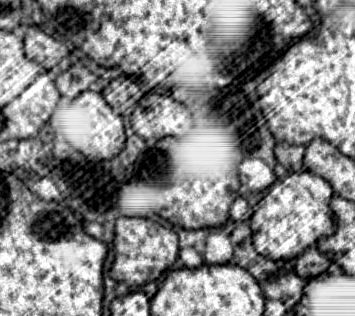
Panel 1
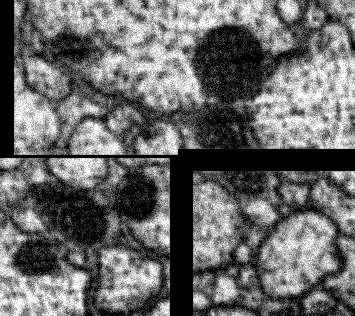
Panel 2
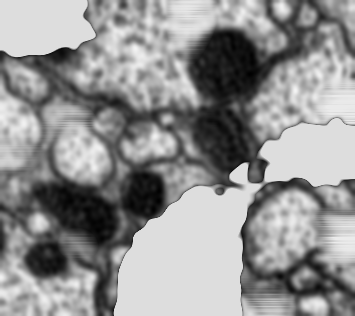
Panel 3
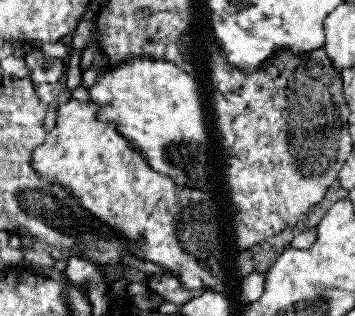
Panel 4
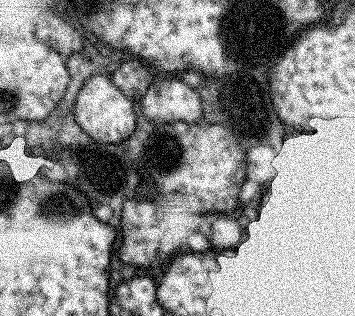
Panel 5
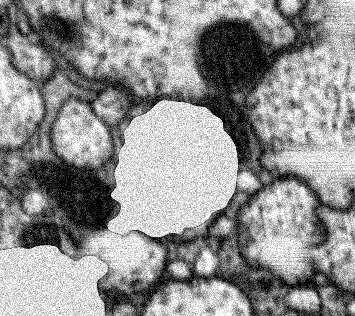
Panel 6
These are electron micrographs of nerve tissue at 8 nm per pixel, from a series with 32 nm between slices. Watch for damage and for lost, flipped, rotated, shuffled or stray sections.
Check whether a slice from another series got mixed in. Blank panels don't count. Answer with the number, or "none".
4

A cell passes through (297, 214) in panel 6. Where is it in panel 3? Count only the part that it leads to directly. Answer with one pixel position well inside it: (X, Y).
(286, 227)

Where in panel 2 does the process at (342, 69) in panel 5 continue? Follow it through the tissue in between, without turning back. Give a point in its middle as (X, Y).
(312, 105)

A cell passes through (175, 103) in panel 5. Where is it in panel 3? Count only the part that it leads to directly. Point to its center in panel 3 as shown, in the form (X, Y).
(143, 141)

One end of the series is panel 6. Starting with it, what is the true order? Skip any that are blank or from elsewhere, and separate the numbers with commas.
6, 3, 2, 1, 5

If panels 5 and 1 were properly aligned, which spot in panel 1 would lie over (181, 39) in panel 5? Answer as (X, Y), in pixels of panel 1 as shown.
(171, 55)

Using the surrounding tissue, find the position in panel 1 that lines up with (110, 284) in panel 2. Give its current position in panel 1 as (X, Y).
(125, 254)

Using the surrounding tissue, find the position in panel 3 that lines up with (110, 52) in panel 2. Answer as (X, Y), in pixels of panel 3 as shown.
(92, 54)

